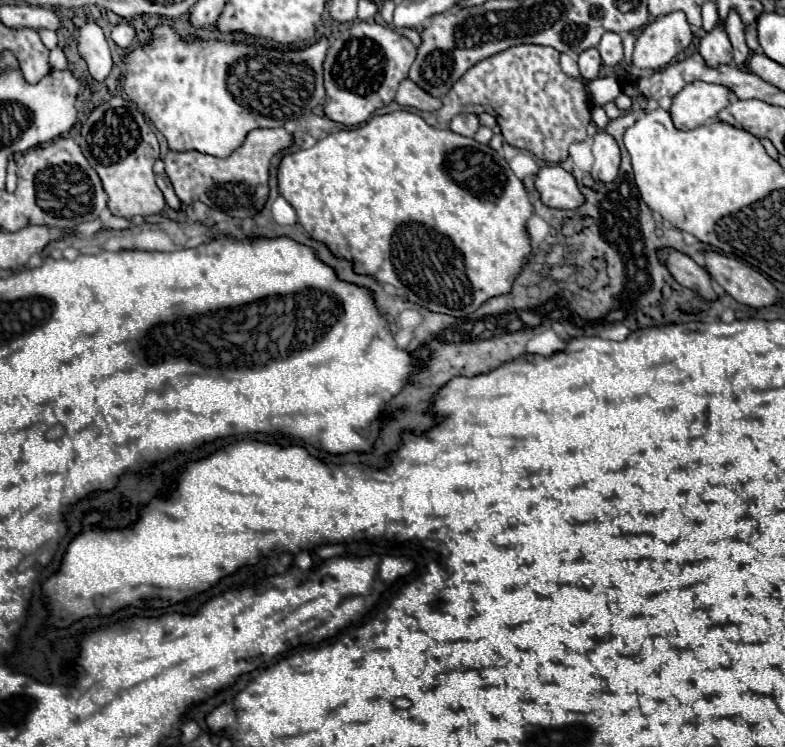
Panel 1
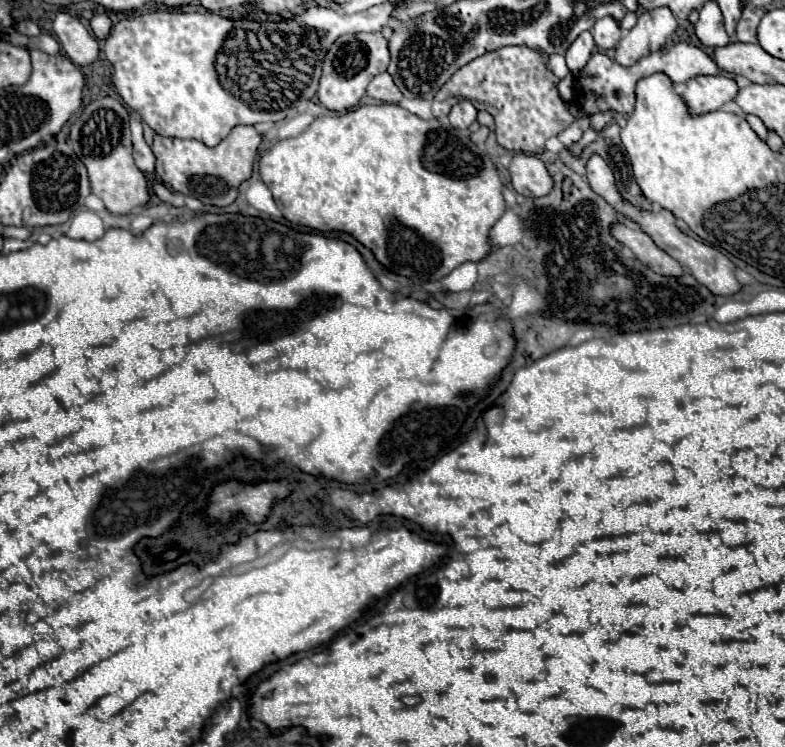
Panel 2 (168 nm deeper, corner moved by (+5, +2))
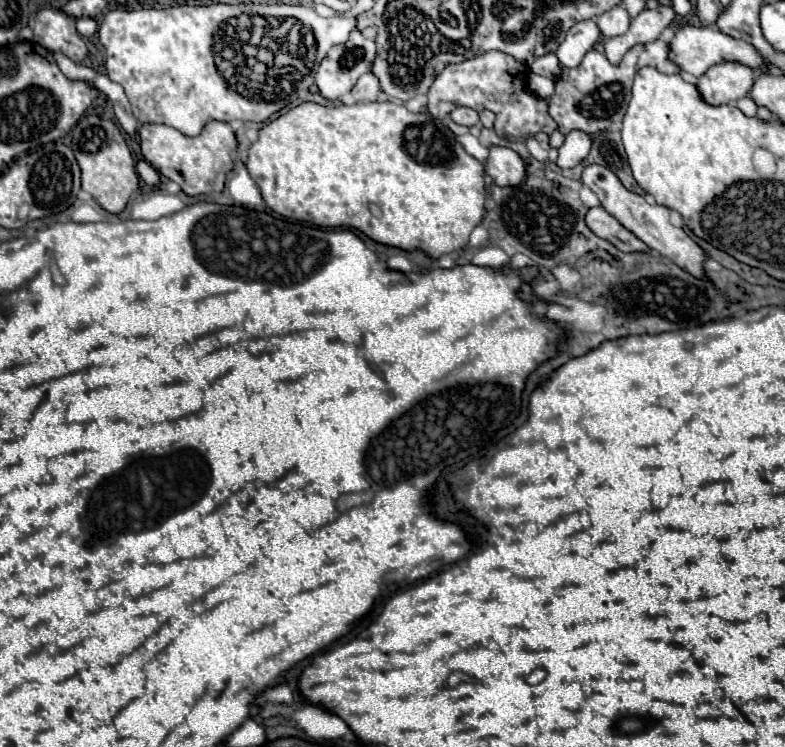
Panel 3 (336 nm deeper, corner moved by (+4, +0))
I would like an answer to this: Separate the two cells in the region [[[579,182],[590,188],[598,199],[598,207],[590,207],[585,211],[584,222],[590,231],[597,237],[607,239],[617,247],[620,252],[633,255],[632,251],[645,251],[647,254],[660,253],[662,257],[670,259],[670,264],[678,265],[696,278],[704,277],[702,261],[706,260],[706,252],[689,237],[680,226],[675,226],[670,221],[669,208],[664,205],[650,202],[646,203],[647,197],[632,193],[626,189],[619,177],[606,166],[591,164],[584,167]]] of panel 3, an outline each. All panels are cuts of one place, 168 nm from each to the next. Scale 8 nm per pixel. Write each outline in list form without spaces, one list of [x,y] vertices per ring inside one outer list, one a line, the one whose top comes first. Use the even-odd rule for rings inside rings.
[[[599,164],[584,167],[579,182],[590,188],[600,199],[602,209],[605,209],[607,213],[619,221],[620,225],[626,227],[628,231],[631,231],[633,235],[645,243],[651,249],[652,254],[655,254],[656,251],[662,257],[670,259],[666,262],[678,265],[696,278],[704,277],[705,269],[702,261],[706,260],[706,252],[685,233],[682,227],[675,226],[674,222],[670,221],[668,207],[654,202],[650,202],[651,205],[648,205],[644,201],[647,200],[646,196],[632,193],[632,190],[626,189],[614,172]]]
[[[601,206],[590,207],[585,211],[584,222],[590,231],[597,237],[607,239],[617,247],[620,252],[633,255],[632,251],[645,251],[651,253],[651,249],[645,245],[636,235],[628,231],[626,227],[620,225],[619,221],[607,213]]]

